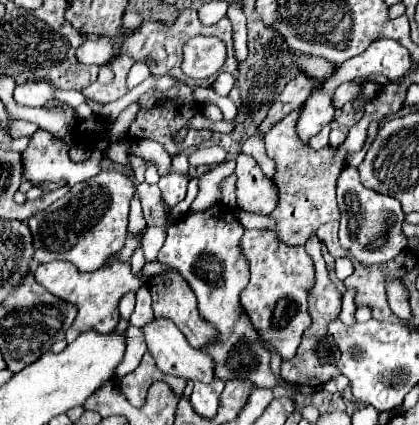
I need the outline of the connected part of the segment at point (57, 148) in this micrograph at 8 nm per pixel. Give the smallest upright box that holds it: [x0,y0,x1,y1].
[23,129,101,187]

